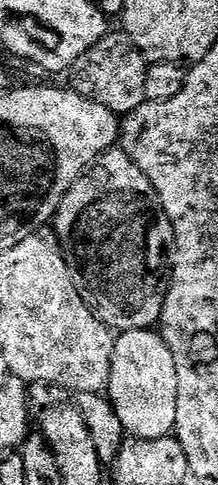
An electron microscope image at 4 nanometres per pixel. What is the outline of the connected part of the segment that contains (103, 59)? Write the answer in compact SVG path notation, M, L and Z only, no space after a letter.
M112 35L96 40L88 49L89 54L77 54L68 65L67 86L76 94L93 103L100 103L115 115L125 115L138 108L146 100L140 94L141 83L147 69L147 58L135 48L121 43Z

